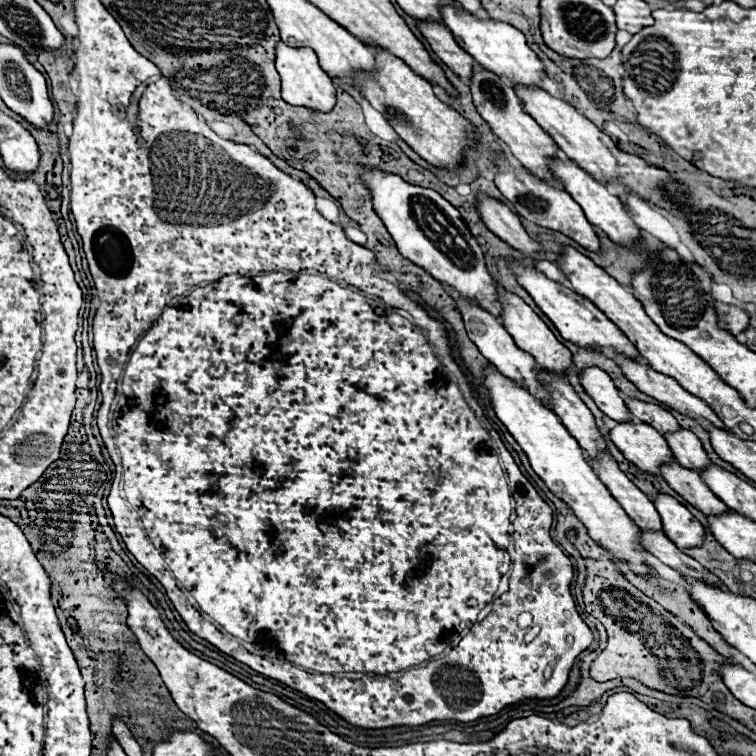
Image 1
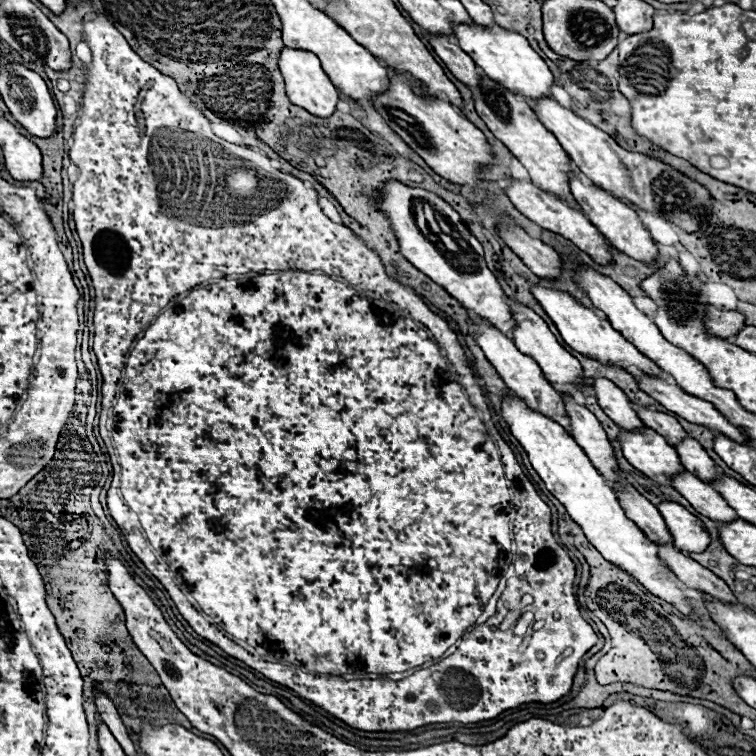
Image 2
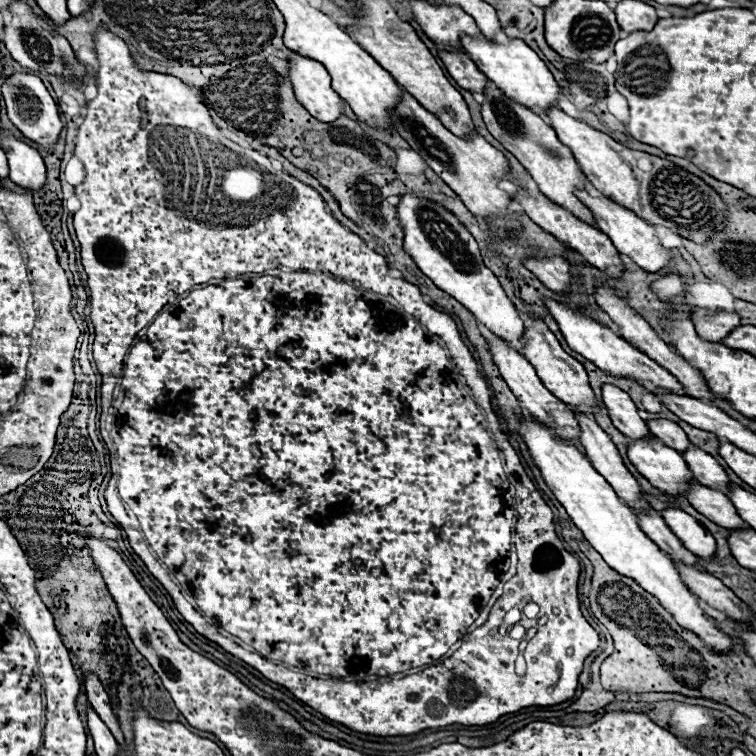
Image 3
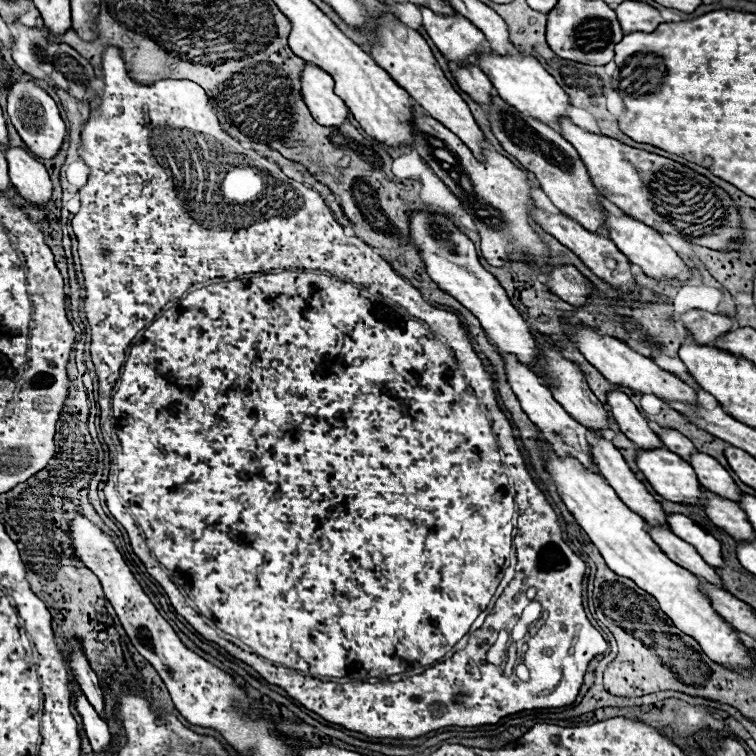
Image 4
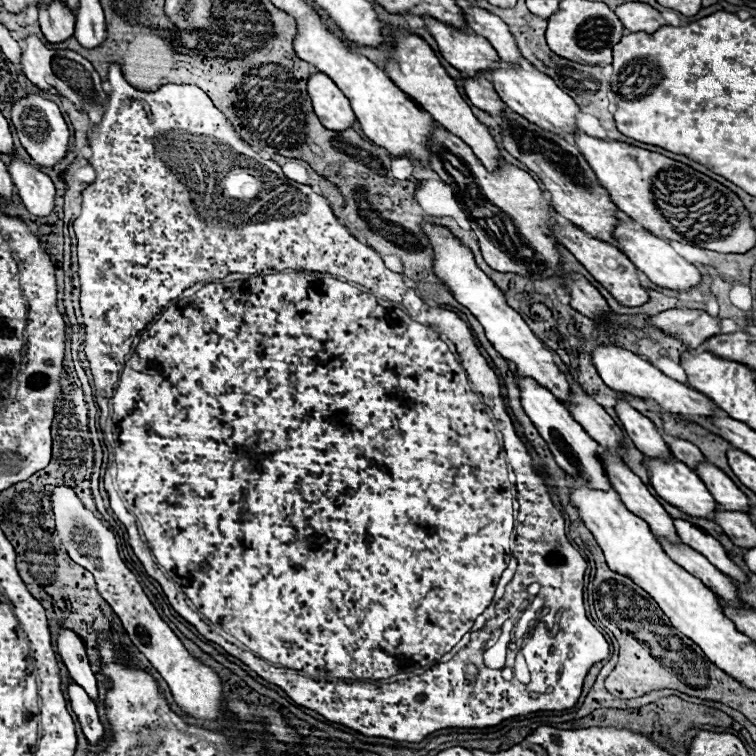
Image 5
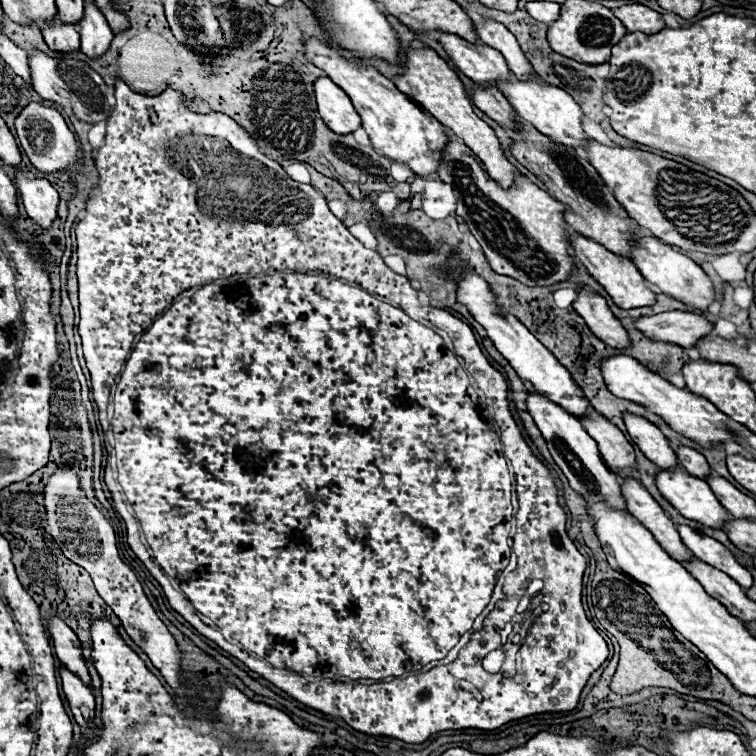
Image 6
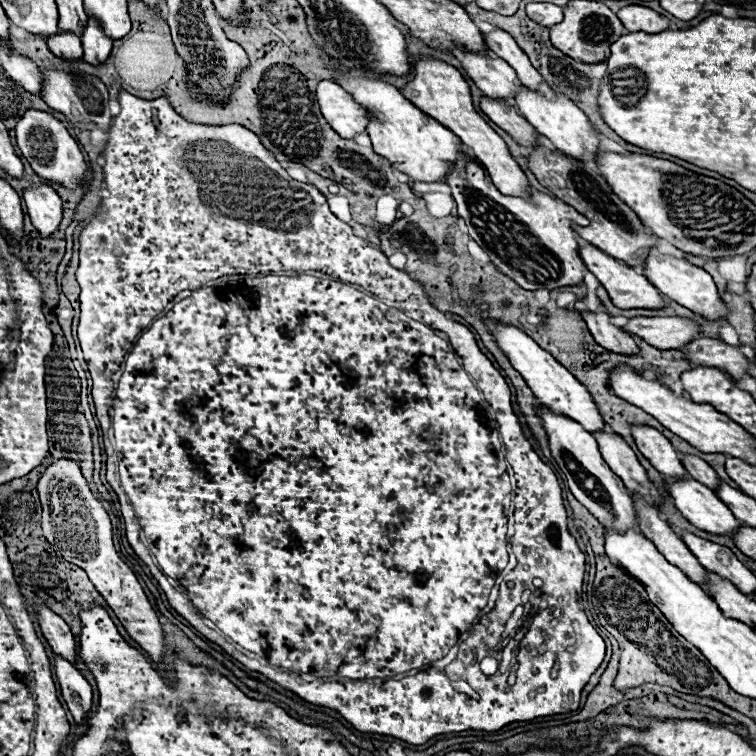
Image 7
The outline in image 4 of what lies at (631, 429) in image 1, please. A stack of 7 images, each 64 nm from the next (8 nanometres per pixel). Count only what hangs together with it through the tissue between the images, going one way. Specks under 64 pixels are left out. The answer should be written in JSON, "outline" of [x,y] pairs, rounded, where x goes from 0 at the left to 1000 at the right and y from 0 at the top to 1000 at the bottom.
{"outline":[[[884,593],[841,595],[841,614],[876,659],[915,669],[926,667],[929,643],[918,619],[892,598],[884,598]]]}

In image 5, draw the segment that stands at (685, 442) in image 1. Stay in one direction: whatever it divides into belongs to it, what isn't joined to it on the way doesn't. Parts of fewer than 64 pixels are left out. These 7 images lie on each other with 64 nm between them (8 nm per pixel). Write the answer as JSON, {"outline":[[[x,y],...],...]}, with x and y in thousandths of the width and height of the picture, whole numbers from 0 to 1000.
{"outline":[[[929,608],[929,614],[921,616],[921,624],[923,624],[926,635],[931,635],[934,646],[939,648],[939,653],[944,656],[944,661],[950,667],[955,667],[963,675],[989,677],[992,661],[950,616],[944,616],[937,608]]]}

